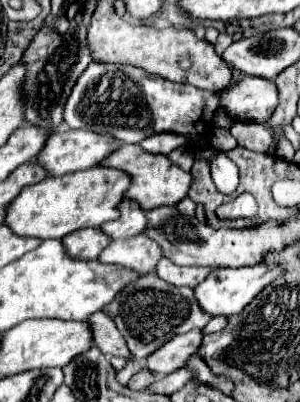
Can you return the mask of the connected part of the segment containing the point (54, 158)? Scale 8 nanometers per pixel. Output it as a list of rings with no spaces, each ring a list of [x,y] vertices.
[[[66,129],[66,131],[56,131],[48,137],[44,149],[40,151],[40,157],[36,157],[36,161],[50,171],[50,175],[64,175],[64,173],[72,173],[78,169],[90,169],[100,165],[112,151],[118,149],[118,139],[114,139],[112,135],[102,135],[102,133],[94,133],[88,129]]]

